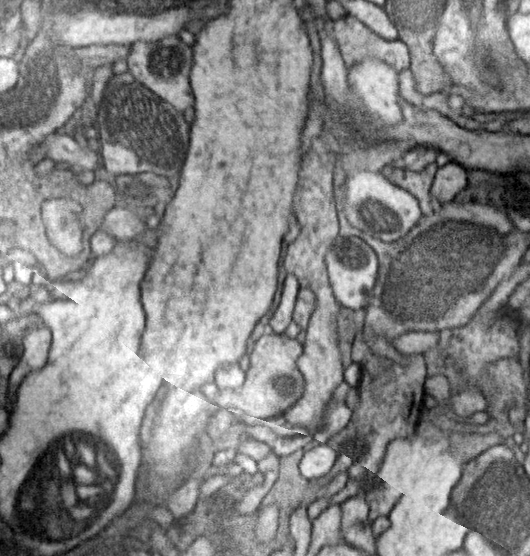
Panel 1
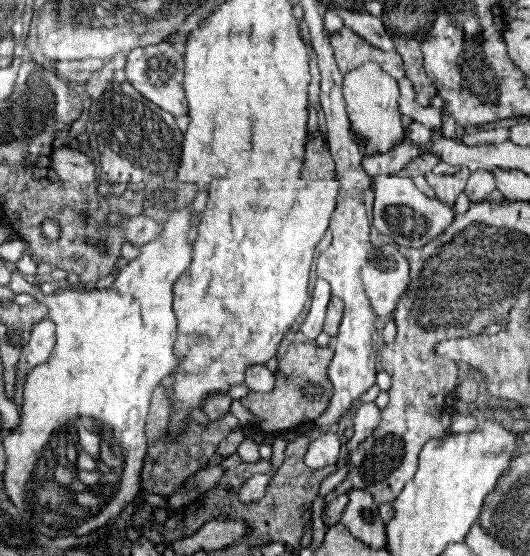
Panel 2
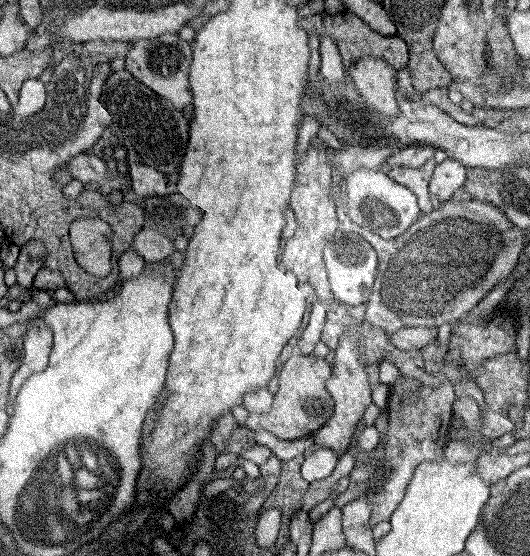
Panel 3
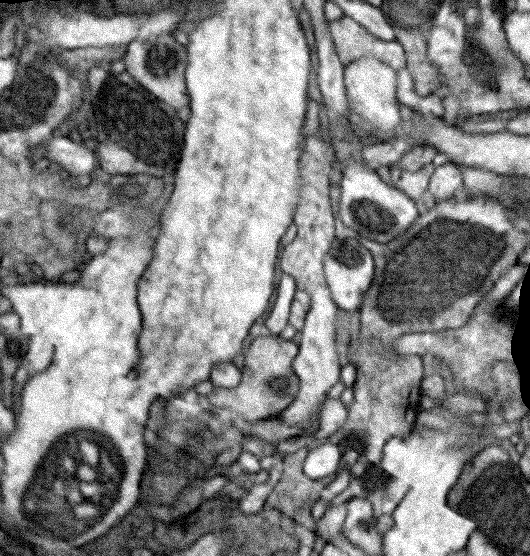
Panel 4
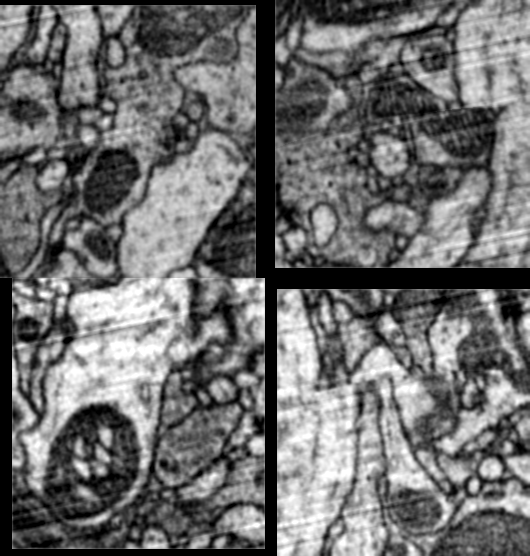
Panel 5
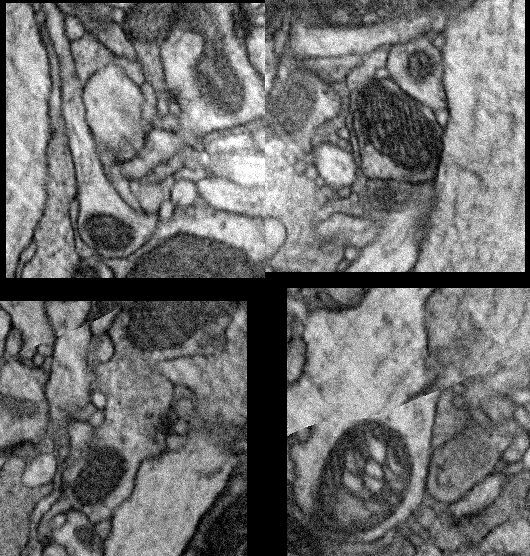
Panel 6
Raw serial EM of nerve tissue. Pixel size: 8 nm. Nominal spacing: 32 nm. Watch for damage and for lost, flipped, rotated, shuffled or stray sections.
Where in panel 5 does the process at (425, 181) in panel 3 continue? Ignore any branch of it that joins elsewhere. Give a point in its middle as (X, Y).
(458, 470)

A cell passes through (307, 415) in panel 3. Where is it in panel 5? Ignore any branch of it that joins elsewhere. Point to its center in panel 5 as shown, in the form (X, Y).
(28, 118)

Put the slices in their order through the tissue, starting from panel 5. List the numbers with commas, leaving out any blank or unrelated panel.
5, 6, 2, 4, 1, 3

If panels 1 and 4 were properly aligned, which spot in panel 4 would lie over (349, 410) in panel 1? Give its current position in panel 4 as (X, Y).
(345, 411)

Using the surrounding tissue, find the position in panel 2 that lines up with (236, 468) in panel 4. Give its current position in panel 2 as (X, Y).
(237, 458)

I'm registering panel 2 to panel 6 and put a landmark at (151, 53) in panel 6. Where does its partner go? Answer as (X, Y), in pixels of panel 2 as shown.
(410, 47)

